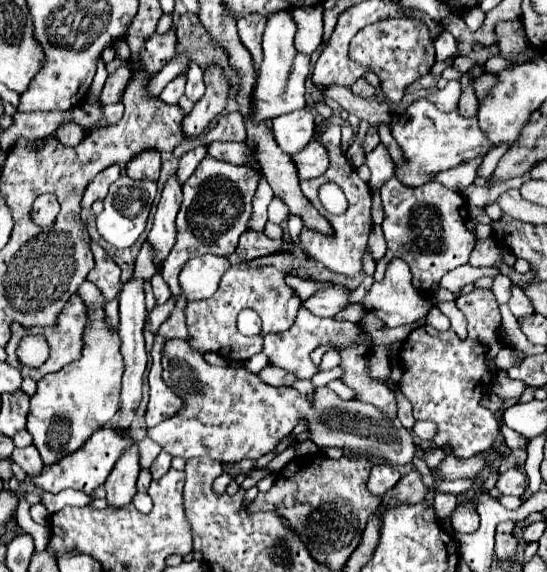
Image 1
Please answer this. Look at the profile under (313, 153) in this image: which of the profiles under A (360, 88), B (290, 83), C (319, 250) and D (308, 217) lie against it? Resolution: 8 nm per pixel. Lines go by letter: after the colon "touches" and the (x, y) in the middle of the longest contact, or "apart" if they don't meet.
A: apart
B: apart
C: touches (327, 166)
D: touches (295, 168)

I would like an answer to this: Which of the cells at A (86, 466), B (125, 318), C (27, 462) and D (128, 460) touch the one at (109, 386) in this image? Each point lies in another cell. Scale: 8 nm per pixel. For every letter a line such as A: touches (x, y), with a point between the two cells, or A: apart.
A: touches (74, 450)
B: touches (123, 368)
C: touches (39, 453)
D: apart

